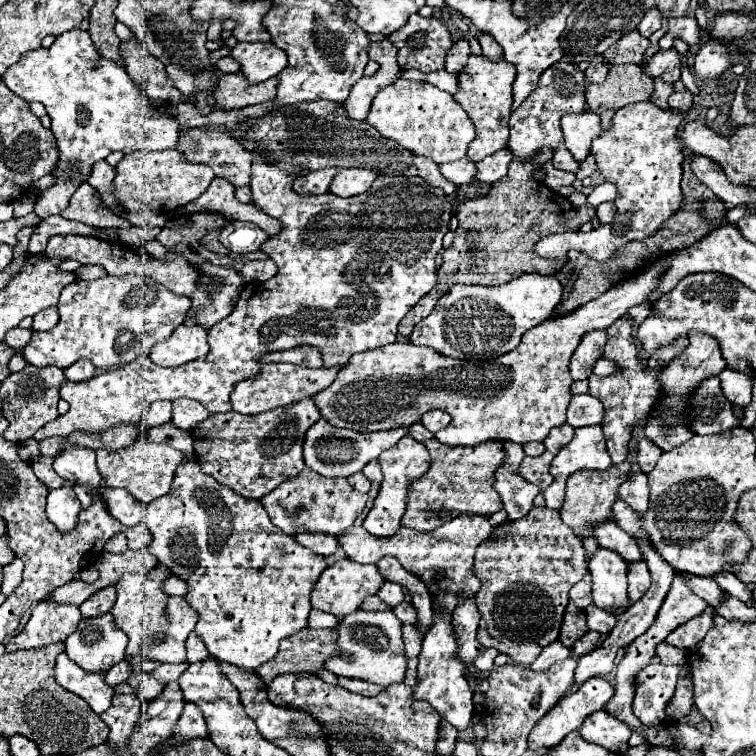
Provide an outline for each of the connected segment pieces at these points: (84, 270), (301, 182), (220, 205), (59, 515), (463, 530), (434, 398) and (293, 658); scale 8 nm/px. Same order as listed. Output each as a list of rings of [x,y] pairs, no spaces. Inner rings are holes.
[[[82,265],[82,267],[78,267],[76,269],[76,277],[78,279],[98,279],[98,277],[104,277],[106,275],[106,271],[104,269],[100,269],[100,265]]]
[[[336,167],[332,169],[320,169],[320,171],[312,171],[308,175],[300,175],[296,179],[296,185],[294,189],[298,193],[304,193],[304,195],[320,195],[320,193],[328,193],[330,189],[330,183],[332,183],[332,177],[338,173]]]
[[[216,177],[210,187],[190,205],[184,205],[184,209],[178,209],[176,215],[190,215],[194,211],[216,211],[222,213],[224,217],[230,219],[238,219],[238,221],[252,221],[256,223],[262,231],[266,231],[270,237],[276,235],[282,227],[280,221],[276,221],[274,217],[266,217],[260,209],[256,209],[254,205],[244,205],[234,197],[234,187],[222,179]]]
[[[60,487],[48,493],[46,515],[56,525],[56,529],[60,529],[60,533],[70,533],[76,529],[80,509],[80,501],[72,487]]]
[[[460,515],[440,525],[440,529],[428,533],[400,527],[400,531],[392,537],[372,537],[372,533],[368,535],[366,529],[352,527],[342,533],[338,541],[348,559],[358,563],[376,563],[384,555],[396,557],[408,573],[416,575],[428,587],[434,613],[452,615],[460,599],[472,599],[480,589],[480,579],[474,575],[474,555],[478,545],[488,539],[492,529],[494,527],[490,525],[490,517]]]
[[[690,245],[682,249],[674,249],[668,255],[656,259],[646,269],[634,273],[632,277],[620,281],[612,289],[608,289],[604,295],[600,295],[594,301],[588,301],[580,309],[572,313],[564,313],[558,317],[550,317],[544,321],[544,325],[536,325],[536,329],[530,329],[524,333],[520,345],[494,359],[494,361],[462,361],[454,357],[444,357],[428,347],[416,347],[412,343],[392,343],[386,347],[370,349],[364,353],[356,353],[350,357],[348,365],[344,365],[328,389],[316,393],[316,405],[334,427],[354,429],[354,431],[384,431],[384,429],[396,429],[396,427],[410,427],[412,423],[418,423],[426,409],[442,409],[452,418],[450,424],[435,433],[434,437],[442,444],[450,446],[474,446],[486,439],[512,439],[516,443],[528,443],[528,441],[544,441],[552,427],[558,427],[566,423],[566,407],[572,397],[570,385],[572,377],[568,371],[570,357],[580,343],[580,339],[592,331],[592,329],[608,329],[614,321],[624,317],[630,307],[650,303],[650,295],[658,289],[660,277],[664,275],[664,269],[668,269],[668,261],[672,261],[674,253],[680,253],[688,249]]]
[[[304,627],[300,629],[300,633],[286,637],[280,643],[280,649],[276,653],[276,657],[264,665],[260,665],[260,669],[256,669],[256,673],[262,677],[262,681],[268,685],[276,675],[280,673],[310,673],[316,675],[318,671],[324,669],[324,663],[330,657],[338,657],[340,649],[338,649],[338,631],[336,629],[312,629],[312,627]]]

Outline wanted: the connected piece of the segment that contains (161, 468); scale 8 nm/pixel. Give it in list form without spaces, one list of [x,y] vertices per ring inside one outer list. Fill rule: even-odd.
[[[136,443],[120,451],[98,451],[98,469],[106,481],[106,487],[124,487],[136,499],[148,504],[170,491],[170,483],[174,479],[174,471],[184,463],[184,455],[168,445],[156,443]]]

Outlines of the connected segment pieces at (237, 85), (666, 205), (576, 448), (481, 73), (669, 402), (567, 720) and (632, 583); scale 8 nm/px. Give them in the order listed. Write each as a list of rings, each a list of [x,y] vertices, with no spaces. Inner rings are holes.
[[[220,73],[218,85],[216,85],[212,97],[220,109],[236,109],[236,107],[256,105],[256,103],[264,103],[268,99],[274,99],[276,85],[278,85],[276,77],[262,81],[258,85],[250,85],[240,73],[236,73],[236,75]]]
[[[650,101],[632,103],[622,107],[614,115],[614,123],[602,137],[592,141],[592,155],[606,177],[606,181],[616,183],[616,217],[610,225],[600,225],[590,233],[584,231],[566,231],[542,237],[534,245],[534,253],[542,259],[556,261],[564,265],[568,261],[568,251],[576,249],[586,255],[590,261],[608,263],[612,255],[630,241],[644,241],[654,235],[662,223],[674,215],[682,205],[682,169],[684,145],[676,139],[676,131],[682,127],[682,115],[664,111]],[[664,163],[664,165],[662,165]]]
[[[600,425],[596,427],[578,427],[574,429],[574,439],[558,451],[552,459],[550,473],[554,483],[544,491],[546,507],[560,509],[564,501],[566,479],[580,469],[608,469],[612,459],[608,457],[604,433]]]
[[[470,55],[468,65],[458,73],[460,91],[454,99],[462,105],[476,127],[476,139],[468,147],[468,159],[482,161],[486,155],[496,153],[506,147],[508,143],[508,119],[510,119],[510,105],[512,105],[512,83],[514,83],[516,69],[512,63],[488,61],[486,57]]]
[[[692,333],[690,335],[690,345],[686,351],[676,357],[668,367],[660,371],[660,385],[662,393],[658,403],[648,415],[648,421],[644,425],[644,435],[658,445],[662,451],[672,451],[678,445],[684,445],[684,441],[692,439],[692,427],[688,425],[686,419],[690,419],[690,399],[696,391],[696,387],[706,381],[708,377],[720,375],[720,371],[726,369],[726,361],[720,355],[720,347],[716,345],[716,339],[704,335],[704,333]]]
[[[592,677],[592,679],[584,681],[584,685],[576,693],[560,699],[556,703],[556,707],[552,707],[552,713],[546,713],[536,723],[536,727],[532,729],[532,733],[528,737],[528,747],[538,749],[538,747],[554,747],[554,745],[558,745],[570,731],[576,731],[584,723],[584,719],[588,715],[592,715],[598,709],[604,709],[604,705],[612,699],[612,695],[614,695],[614,687],[602,677]]]
[[[636,561],[628,565],[628,597],[630,603],[636,603],[648,589],[650,585],[650,573],[644,561]]]

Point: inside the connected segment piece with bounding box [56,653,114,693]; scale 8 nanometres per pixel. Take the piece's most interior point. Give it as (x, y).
(68, 674)

